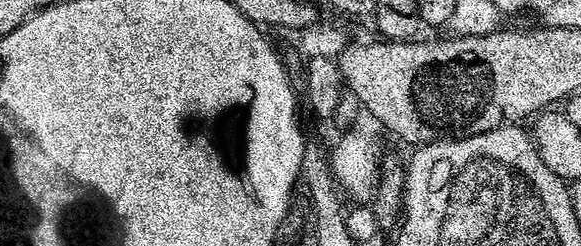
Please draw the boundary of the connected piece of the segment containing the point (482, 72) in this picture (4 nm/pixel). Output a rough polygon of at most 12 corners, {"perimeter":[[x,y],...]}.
{"perimeter":[[430,61],[410,80],[419,124],[443,139],[495,124],[491,67]]}

